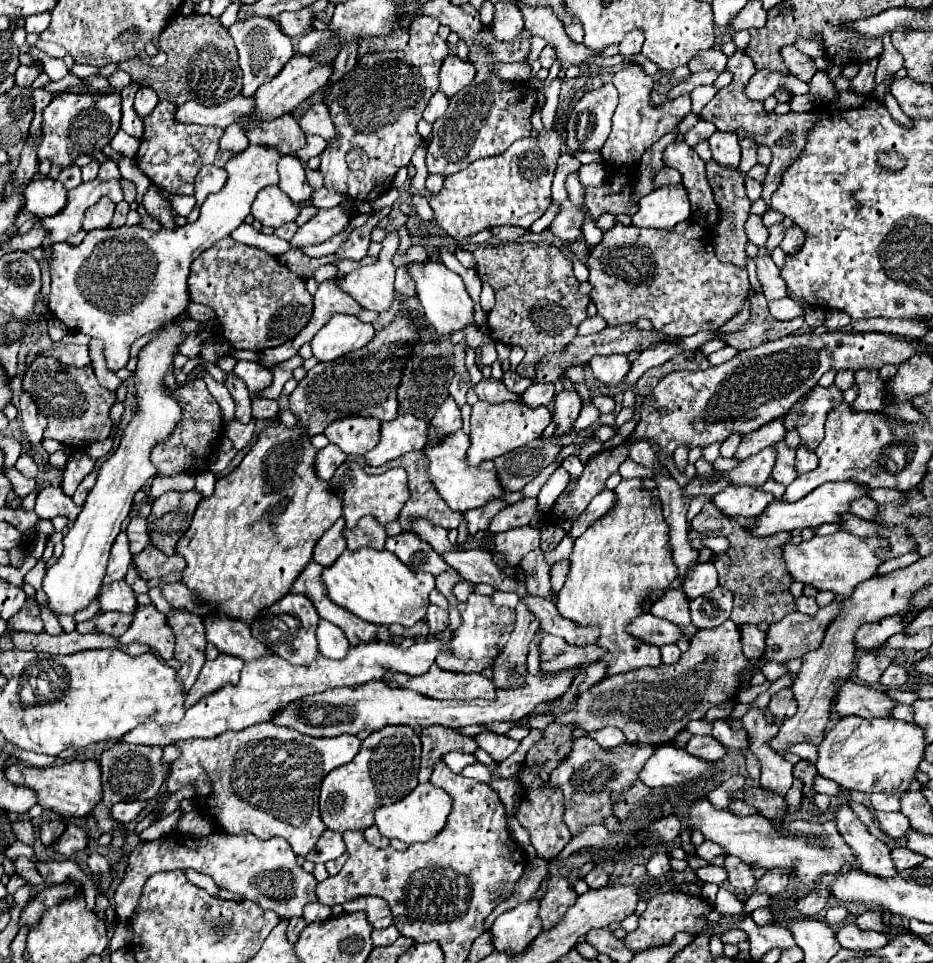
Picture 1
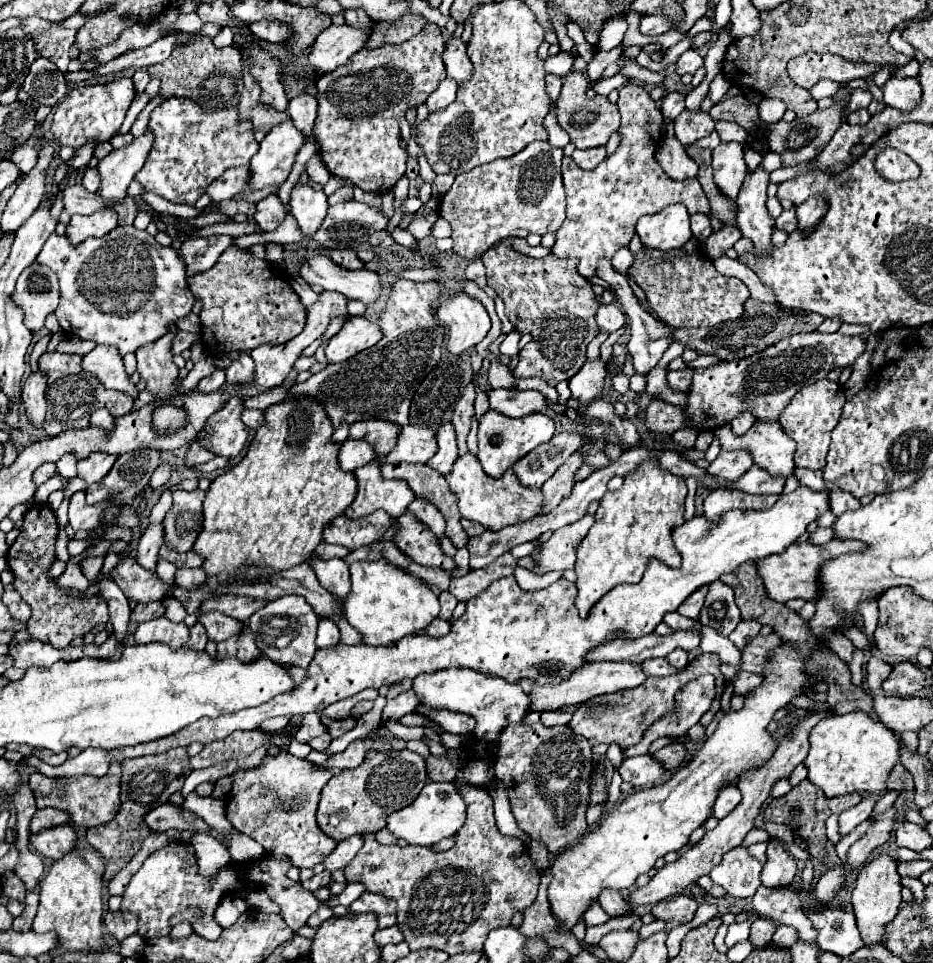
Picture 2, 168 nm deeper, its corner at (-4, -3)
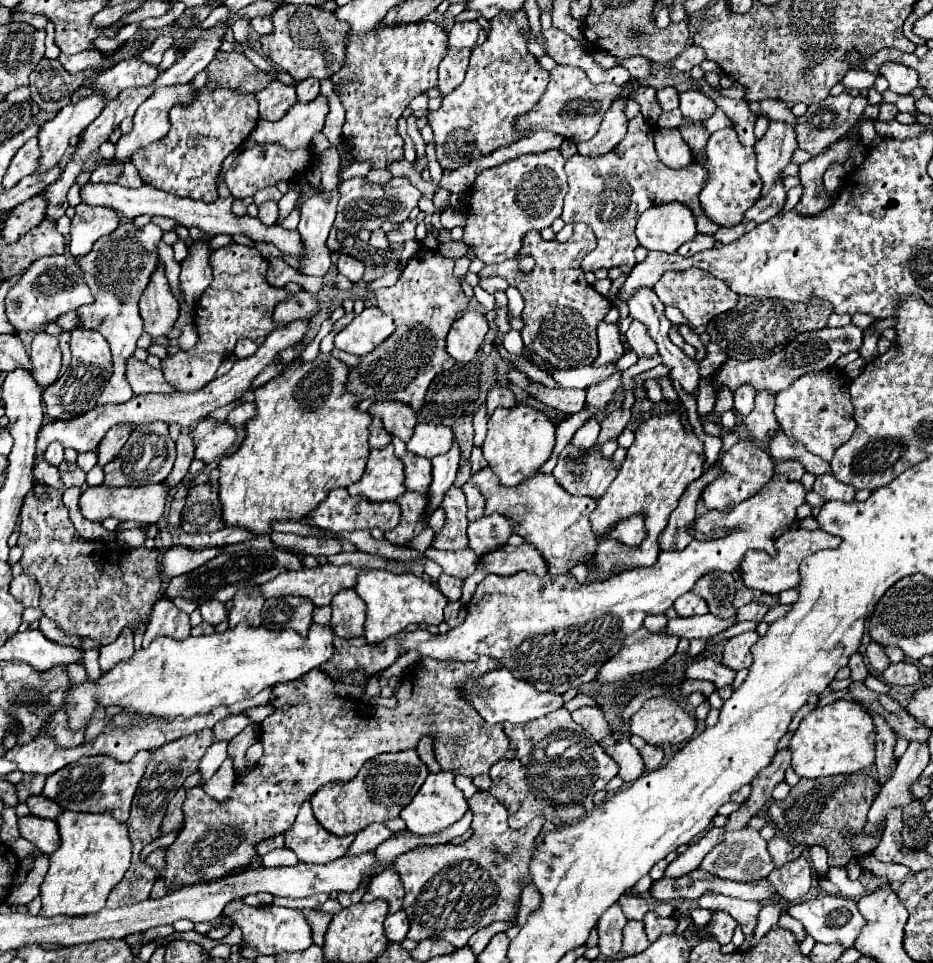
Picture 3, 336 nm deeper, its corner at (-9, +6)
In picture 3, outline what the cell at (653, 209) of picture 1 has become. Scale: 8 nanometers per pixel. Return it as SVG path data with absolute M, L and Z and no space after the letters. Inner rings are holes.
M679 202L649 208L637 222L637 240L647 250L673 254L697 234L691 210Z

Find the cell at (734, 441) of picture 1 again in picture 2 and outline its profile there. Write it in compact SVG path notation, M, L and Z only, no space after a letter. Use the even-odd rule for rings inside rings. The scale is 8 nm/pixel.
M742 413L742 415L738 415L736 419L734 419L734 423L730 423L732 425L732 431L736 433L736 435L744 435L752 425L754 425L754 415L750 415L750 413Z

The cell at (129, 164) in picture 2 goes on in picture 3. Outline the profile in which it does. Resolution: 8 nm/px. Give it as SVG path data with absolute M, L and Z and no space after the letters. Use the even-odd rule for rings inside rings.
M193 82L165 86L165 88L155 90L155 94L149 100L145 100L135 112L133 130L129 134L123 134L119 142L115 144L117 146L115 158L119 162L127 162L135 150L163 138L167 130L171 128L169 110L177 104L191 104L197 92L199 90L193 86Z

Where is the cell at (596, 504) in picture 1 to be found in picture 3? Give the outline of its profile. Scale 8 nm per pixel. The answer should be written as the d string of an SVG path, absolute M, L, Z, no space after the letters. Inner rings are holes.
M505 544L503 548L493 550L491 554L485 554L479 560L477 570L485 574L499 574L499 576L511 576L521 570L531 572L539 578L547 574L547 566L543 564L541 554L529 544L521 544L521 546Z

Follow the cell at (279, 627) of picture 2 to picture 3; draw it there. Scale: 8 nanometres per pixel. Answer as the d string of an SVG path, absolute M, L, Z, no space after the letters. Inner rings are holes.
M283 596L267 598L263 604L261 626L269 630L293 628L301 636L307 636L307 630L313 622L313 602L303 596Z

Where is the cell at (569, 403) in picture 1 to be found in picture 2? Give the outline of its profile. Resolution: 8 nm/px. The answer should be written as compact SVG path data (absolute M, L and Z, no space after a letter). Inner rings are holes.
M600 359L594 363L584 363L584 367L568 381L572 399L576 399L580 405L590 405L594 399L598 399L602 395L606 373L606 365Z

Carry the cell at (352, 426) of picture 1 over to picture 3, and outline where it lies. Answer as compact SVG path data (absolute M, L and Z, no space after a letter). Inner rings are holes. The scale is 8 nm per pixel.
M375 402L369 408L369 414L377 416L383 420L385 430L391 436L401 438L403 442L407 442L417 426L417 414L415 410L411 410L411 406L403 404L403 402Z

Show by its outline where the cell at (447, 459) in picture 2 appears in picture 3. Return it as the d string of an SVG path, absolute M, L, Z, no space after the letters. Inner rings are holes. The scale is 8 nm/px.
M453 444L453 448L447 454L431 460L433 482L431 482L431 498L427 502L427 518L433 514L435 508L441 506L445 492L451 488L459 468L459 458L461 458L459 448Z

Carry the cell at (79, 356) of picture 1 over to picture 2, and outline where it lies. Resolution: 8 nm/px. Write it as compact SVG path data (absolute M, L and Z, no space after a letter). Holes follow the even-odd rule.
M96 345L90 353L86 353L82 357L82 369L88 373L94 373L102 385L106 385L108 389L116 389L116 391L124 391L130 393L132 397L136 397L136 387L130 383L122 359L118 355L118 351L114 351L114 347L106 347L106 345Z

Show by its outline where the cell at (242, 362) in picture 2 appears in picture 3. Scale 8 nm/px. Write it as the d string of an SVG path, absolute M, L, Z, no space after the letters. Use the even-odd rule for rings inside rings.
M241 338L237 344L235 344L235 356L237 358L247 358L251 354L255 354L257 350L257 344L253 340L247 340L247 338Z

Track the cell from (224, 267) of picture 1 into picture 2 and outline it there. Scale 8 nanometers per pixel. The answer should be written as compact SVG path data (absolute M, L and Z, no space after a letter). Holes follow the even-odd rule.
M236 245L228 247L212 269L192 275L188 287L202 301L202 341L212 353L228 353L234 349L252 351L264 343L282 345L294 339L306 325L306 307L288 277L276 273L268 261Z

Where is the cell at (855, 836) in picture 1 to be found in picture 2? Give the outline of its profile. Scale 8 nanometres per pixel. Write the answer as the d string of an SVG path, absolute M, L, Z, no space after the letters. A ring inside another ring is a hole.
M882 853L876 859L872 859L868 865L864 865L856 879L856 885L852 891L852 905L854 905L854 915L858 919L858 929L862 931L862 939L866 941L866 947L884 941L884 925L892 921L900 909L902 883L896 869L898 869L898 863L890 855Z

